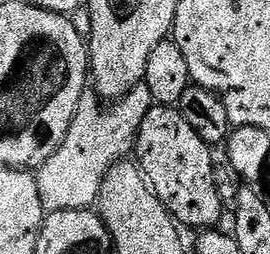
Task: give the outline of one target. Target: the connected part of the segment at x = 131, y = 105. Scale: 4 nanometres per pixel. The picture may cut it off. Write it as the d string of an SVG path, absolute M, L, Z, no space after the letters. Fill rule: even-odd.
M145 82L137 83L121 99L113 100L109 105L103 105L97 94L84 93L64 141L56 153L52 153L52 157L48 157L48 161L37 168L39 195L44 211L85 211L93 208L98 202L100 185L108 169L116 161L129 156L126 155L129 151L131 154L138 129L153 106L155 101Z

